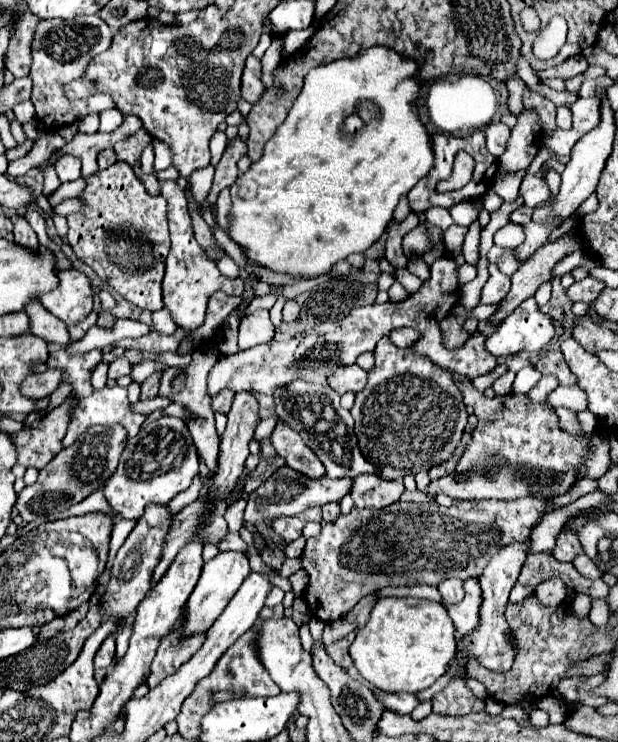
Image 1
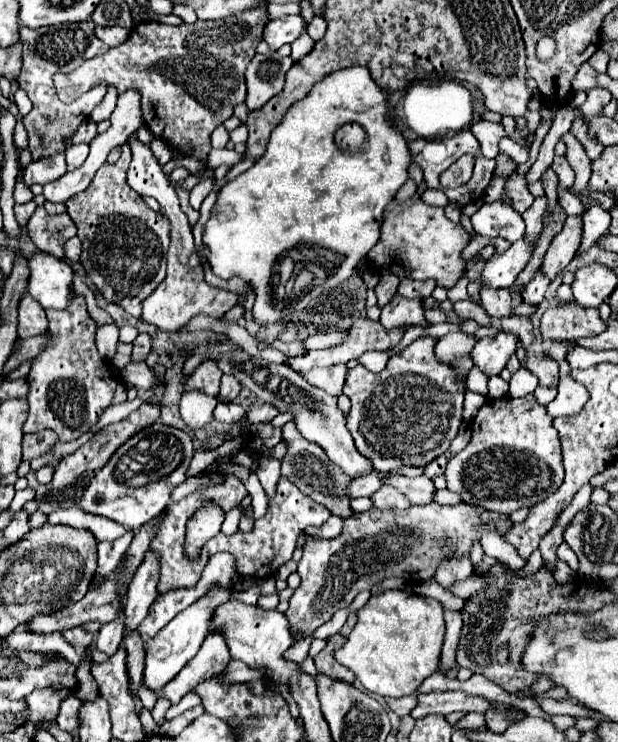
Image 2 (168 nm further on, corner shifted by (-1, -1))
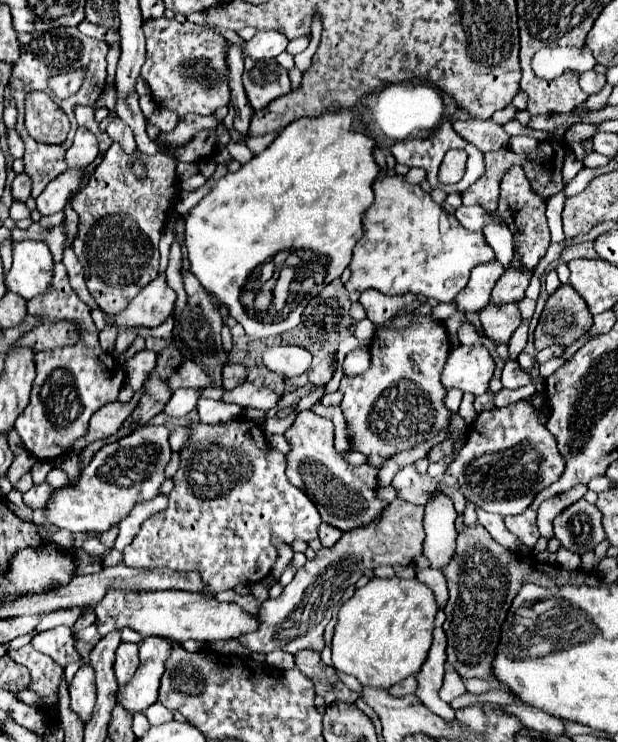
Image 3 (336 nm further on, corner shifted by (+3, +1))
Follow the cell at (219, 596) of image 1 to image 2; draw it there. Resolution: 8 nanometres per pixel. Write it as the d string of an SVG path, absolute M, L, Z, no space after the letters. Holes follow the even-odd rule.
M212 589L208 595L204 595L200 601L196 601L192 607L184 609L182 613L178 613L166 627L162 627L158 631L158 635L154 635L154 639L146 641L146 669L144 669L144 687L148 687L150 691L158 693L166 683L170 683L170 679L174 679L174 675L178 675L178 671L198 653L210 619L214 615L214 609L218 605L222 605L224 601L232 599L236 593L232 591L222 591L222 589Z

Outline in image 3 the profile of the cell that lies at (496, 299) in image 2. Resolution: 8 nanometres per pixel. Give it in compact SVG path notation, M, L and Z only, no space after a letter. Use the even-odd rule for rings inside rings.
M488 303L480 313L480 321L482 321L484 335L488 335L490 339L508 343L508 339L520 325L520 311L514 303L510 305L494 305L494 303L490 305Z

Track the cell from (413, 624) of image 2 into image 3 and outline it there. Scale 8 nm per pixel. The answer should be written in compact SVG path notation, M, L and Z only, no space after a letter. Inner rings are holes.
M370 579L368 585L356 589L338 613L332 639L334 667L356 677L362 685L378 689L390 689L402 679L416 675L432 645L436 611L434 593L418 579Z

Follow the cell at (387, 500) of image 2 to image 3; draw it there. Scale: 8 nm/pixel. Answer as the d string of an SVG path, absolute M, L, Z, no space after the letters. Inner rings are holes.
M408 465L406 469L402 469L390 483L396 493L398 499L414 503L414 505L426 505L426 493L436 493L440 491L436 485L436 479L432 479L430 475L420 475L414 465Z

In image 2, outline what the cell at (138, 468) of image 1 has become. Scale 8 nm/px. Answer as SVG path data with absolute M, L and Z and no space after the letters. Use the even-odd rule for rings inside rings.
M152 423L128 439L110 457L110 463L106 463L106 467L94 475L90 487L86 487L76 505L90 515L102 515L124 525L126 529L138 531L166 509L172 489L186 481L186 469L192 455L194 449L188 433L162 423Z

